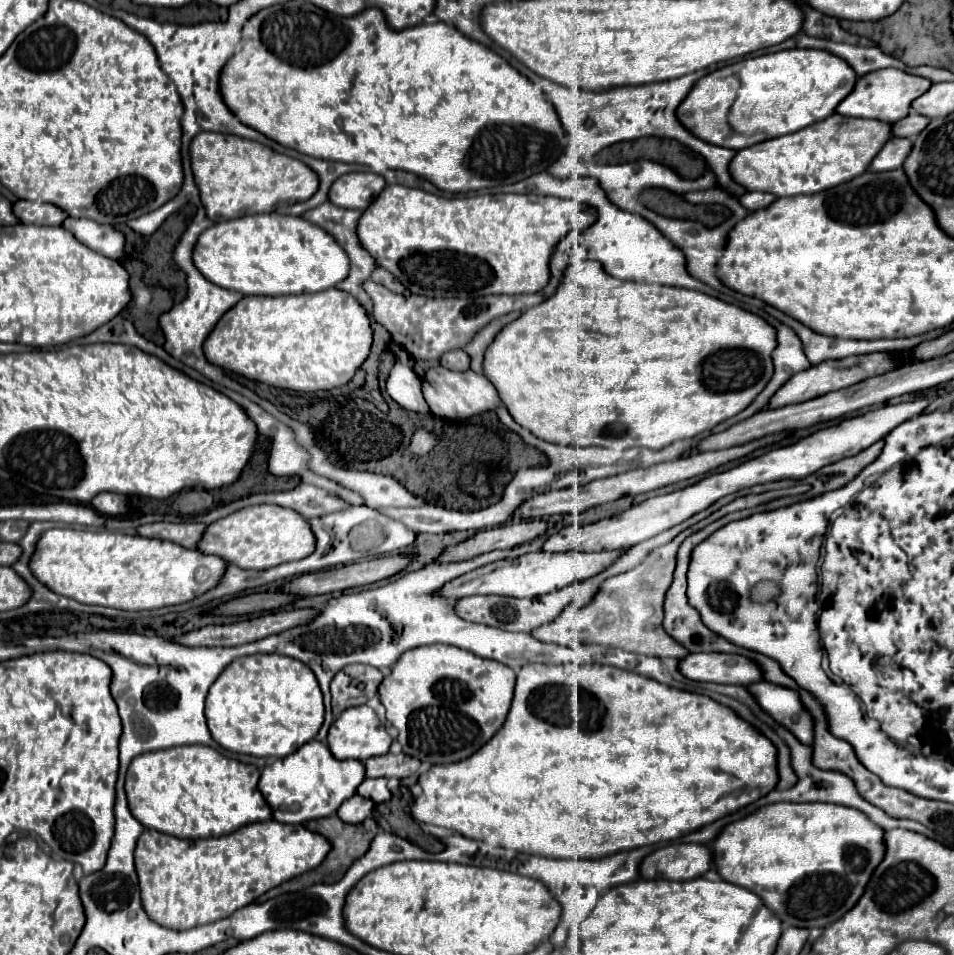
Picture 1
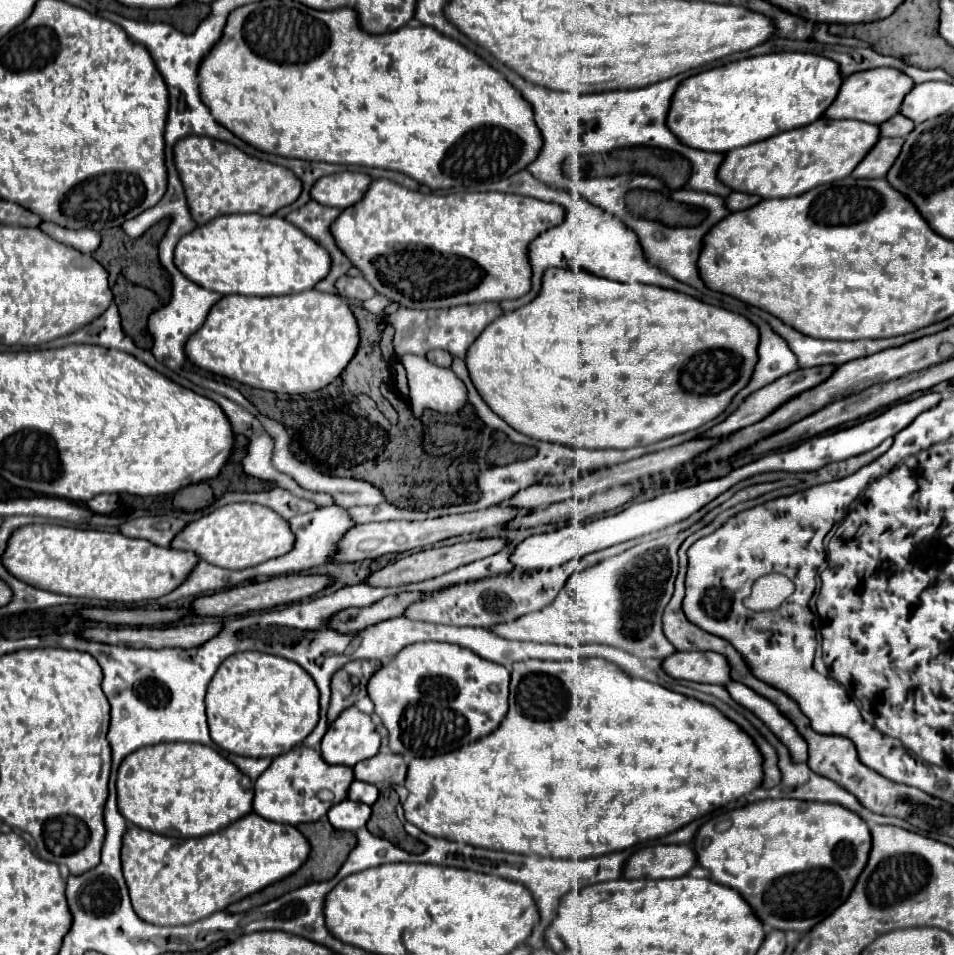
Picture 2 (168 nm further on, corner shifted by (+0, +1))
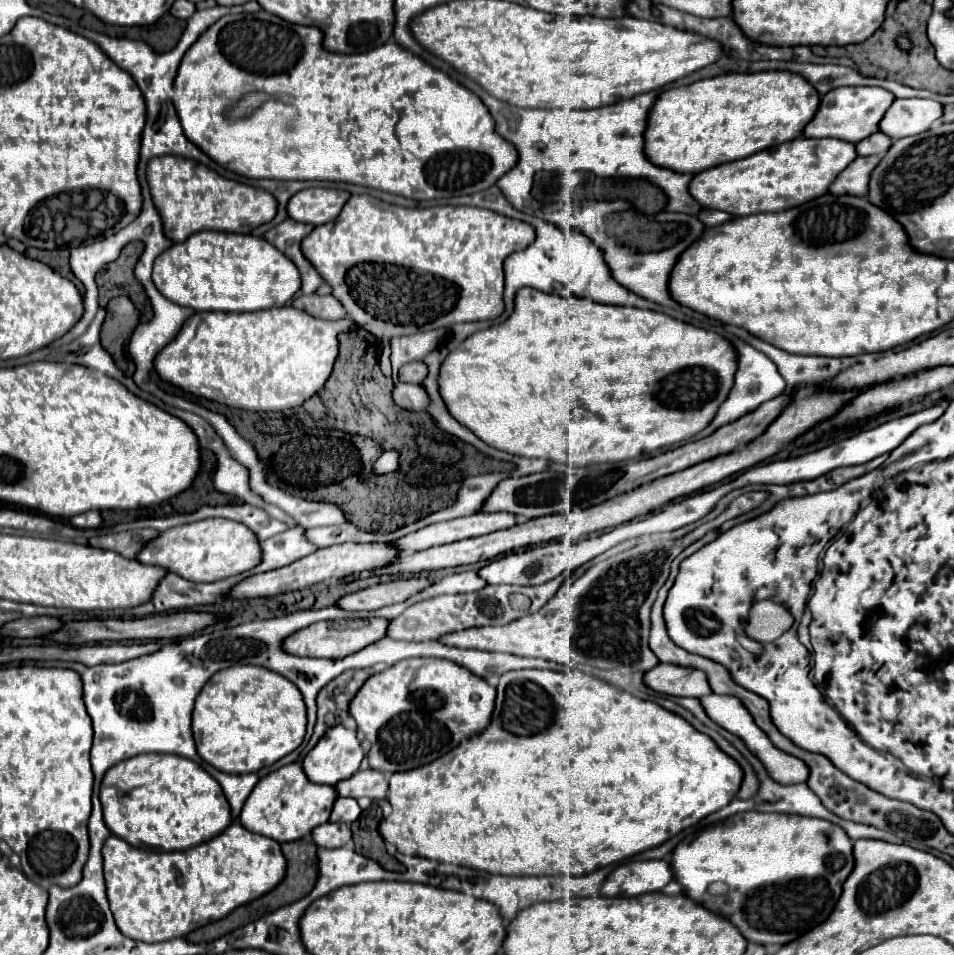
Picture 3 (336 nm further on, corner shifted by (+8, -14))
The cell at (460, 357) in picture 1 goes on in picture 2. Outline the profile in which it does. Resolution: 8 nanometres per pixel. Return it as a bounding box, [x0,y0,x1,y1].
[427,350,453,368]

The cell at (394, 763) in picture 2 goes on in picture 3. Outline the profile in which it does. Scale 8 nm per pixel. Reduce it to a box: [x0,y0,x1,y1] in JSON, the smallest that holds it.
[335,758,389,799]

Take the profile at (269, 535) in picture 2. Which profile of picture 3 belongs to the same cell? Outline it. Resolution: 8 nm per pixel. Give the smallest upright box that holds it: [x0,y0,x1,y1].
[135,519,261,583]

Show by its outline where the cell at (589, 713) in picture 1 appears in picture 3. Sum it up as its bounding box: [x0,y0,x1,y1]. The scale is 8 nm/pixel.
[379,669,743,875]

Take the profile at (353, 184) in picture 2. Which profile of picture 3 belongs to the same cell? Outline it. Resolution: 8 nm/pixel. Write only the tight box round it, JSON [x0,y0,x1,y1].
[287,187,349,225]

